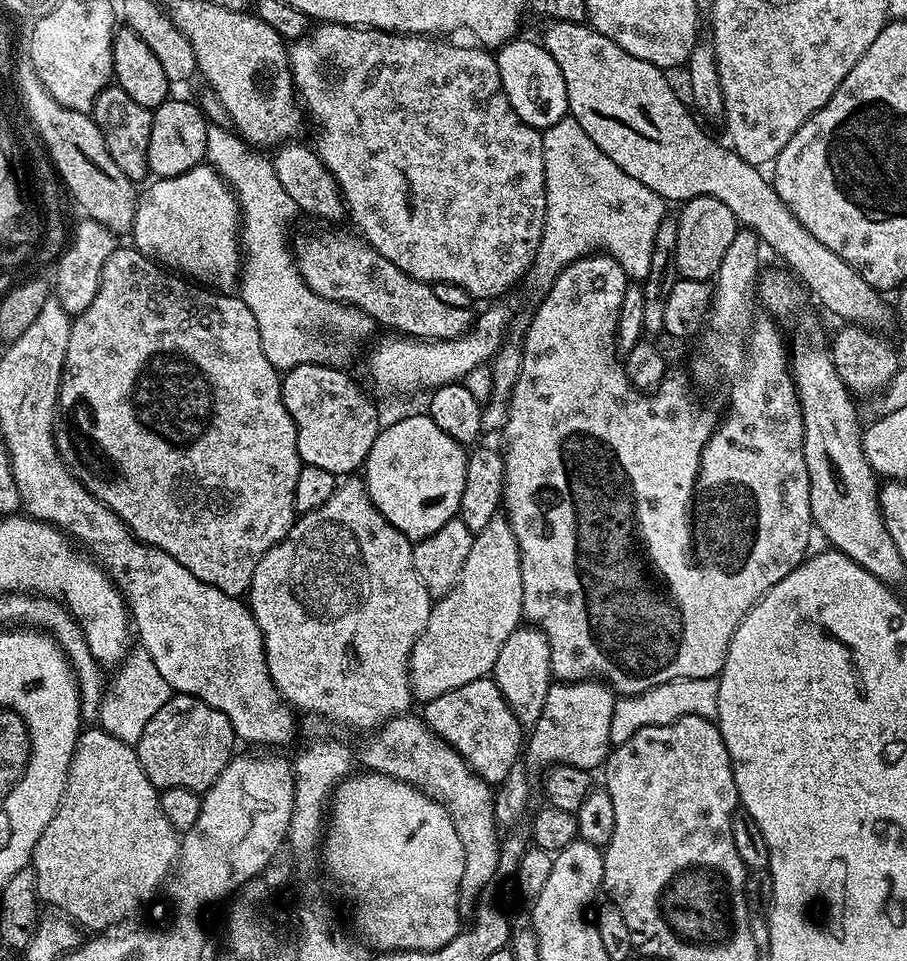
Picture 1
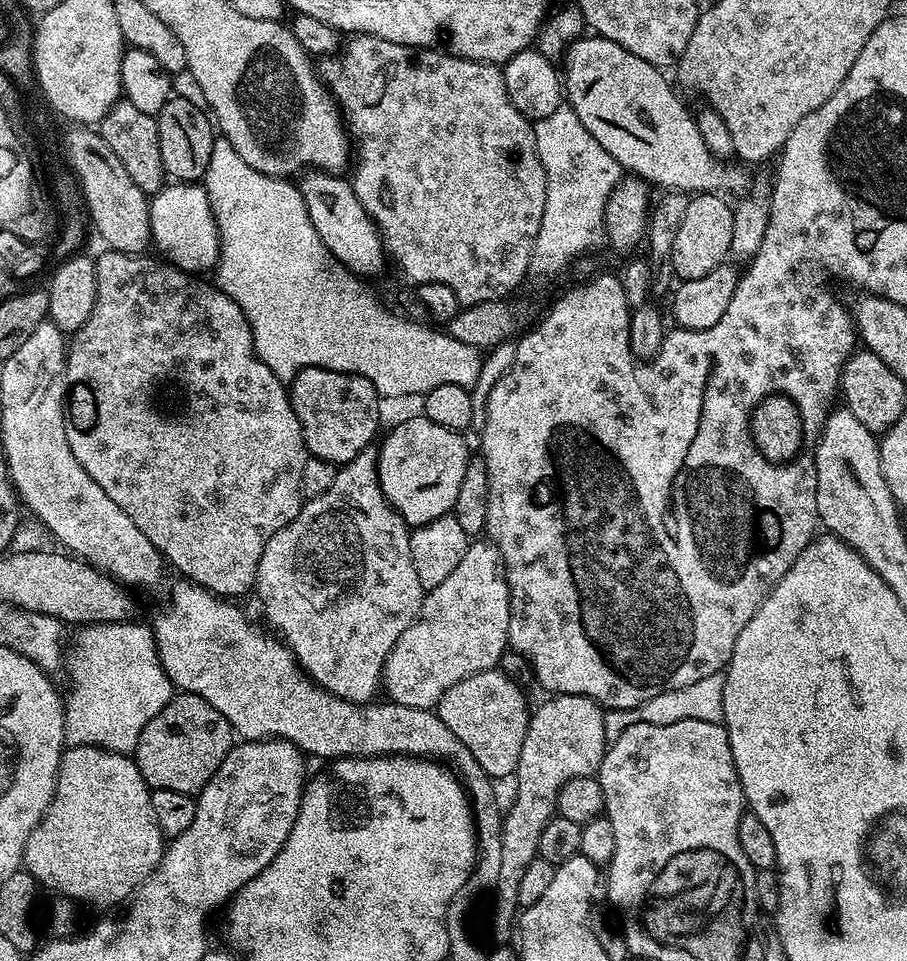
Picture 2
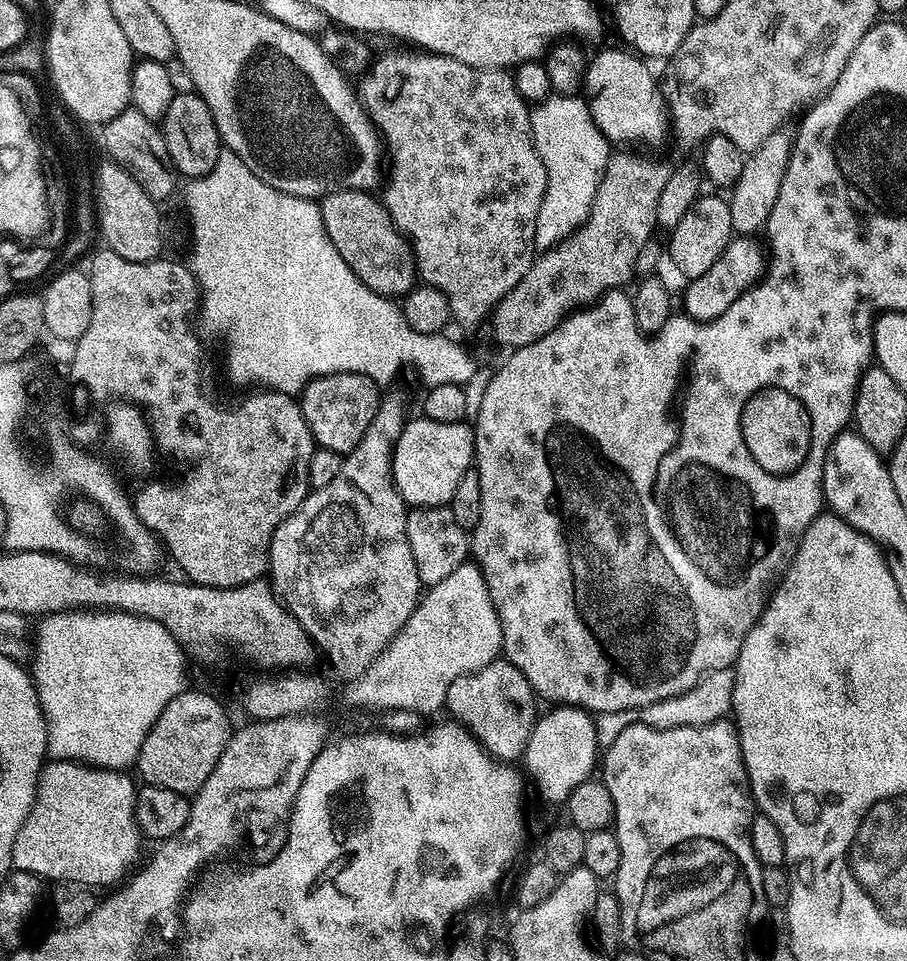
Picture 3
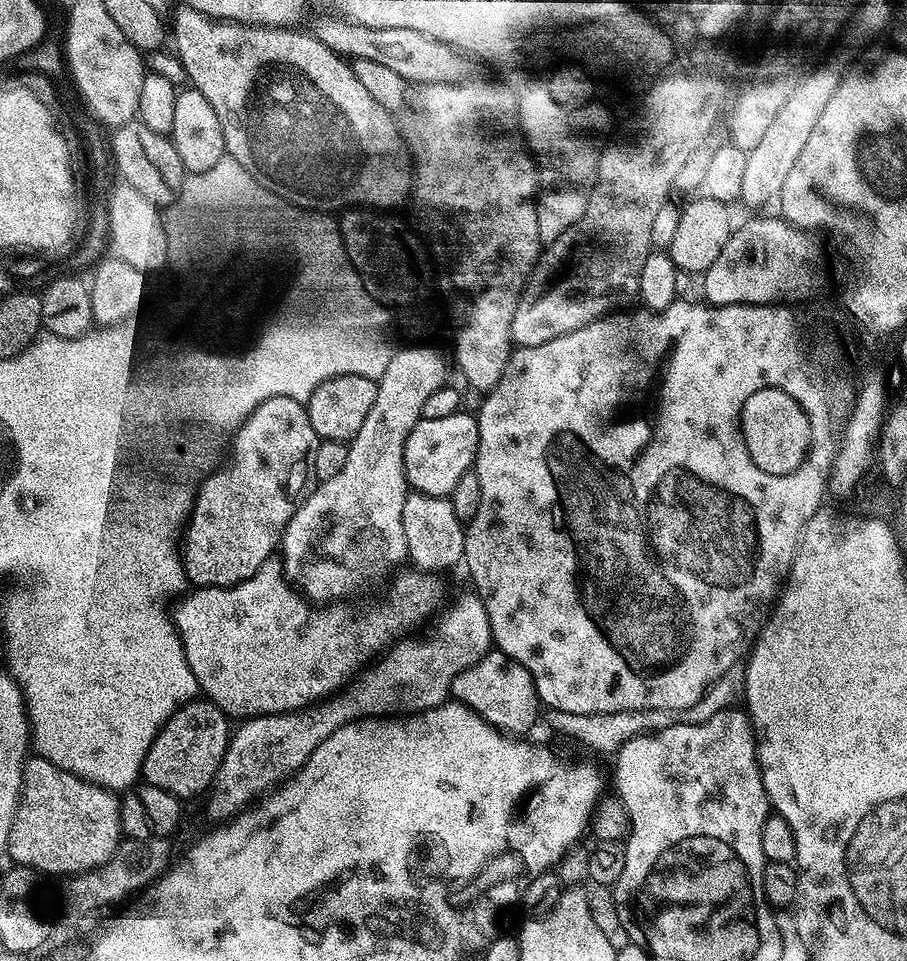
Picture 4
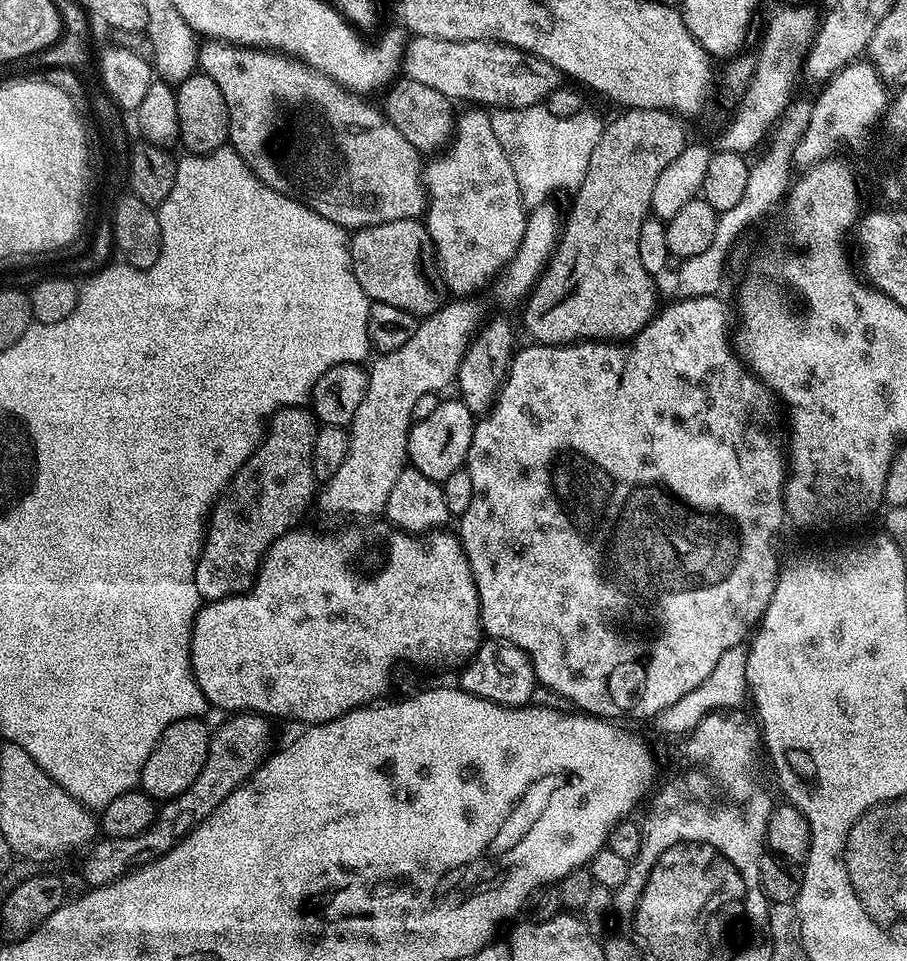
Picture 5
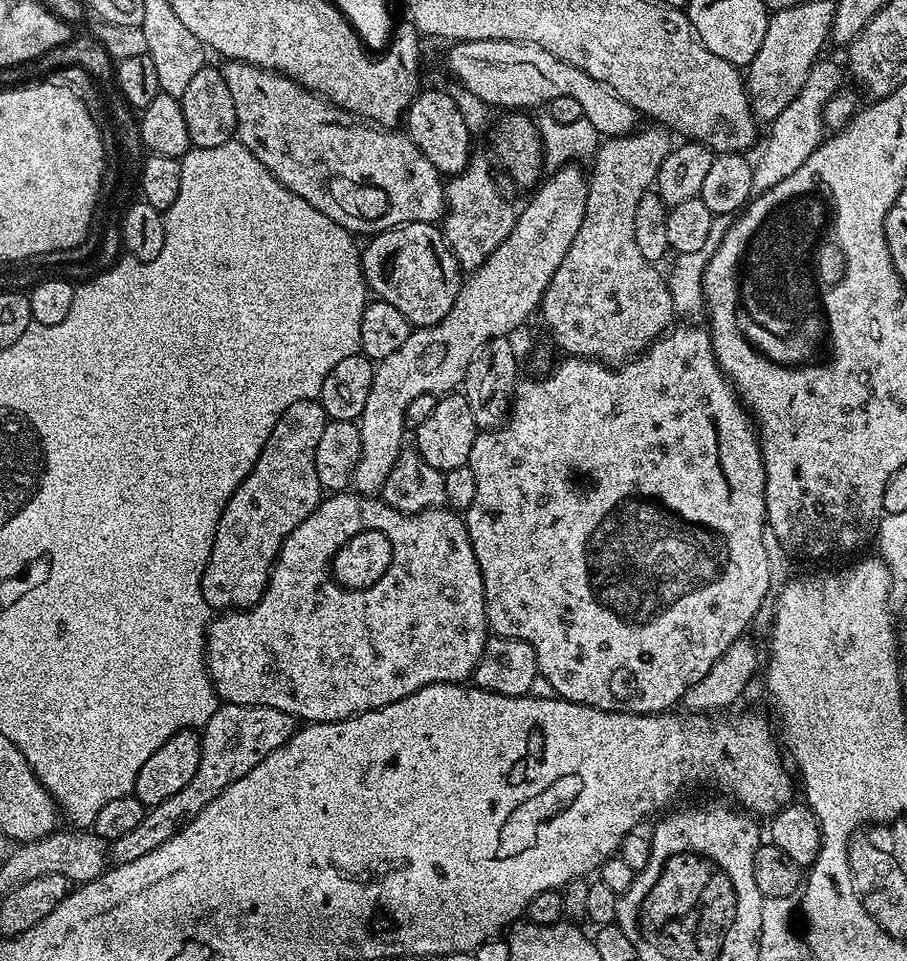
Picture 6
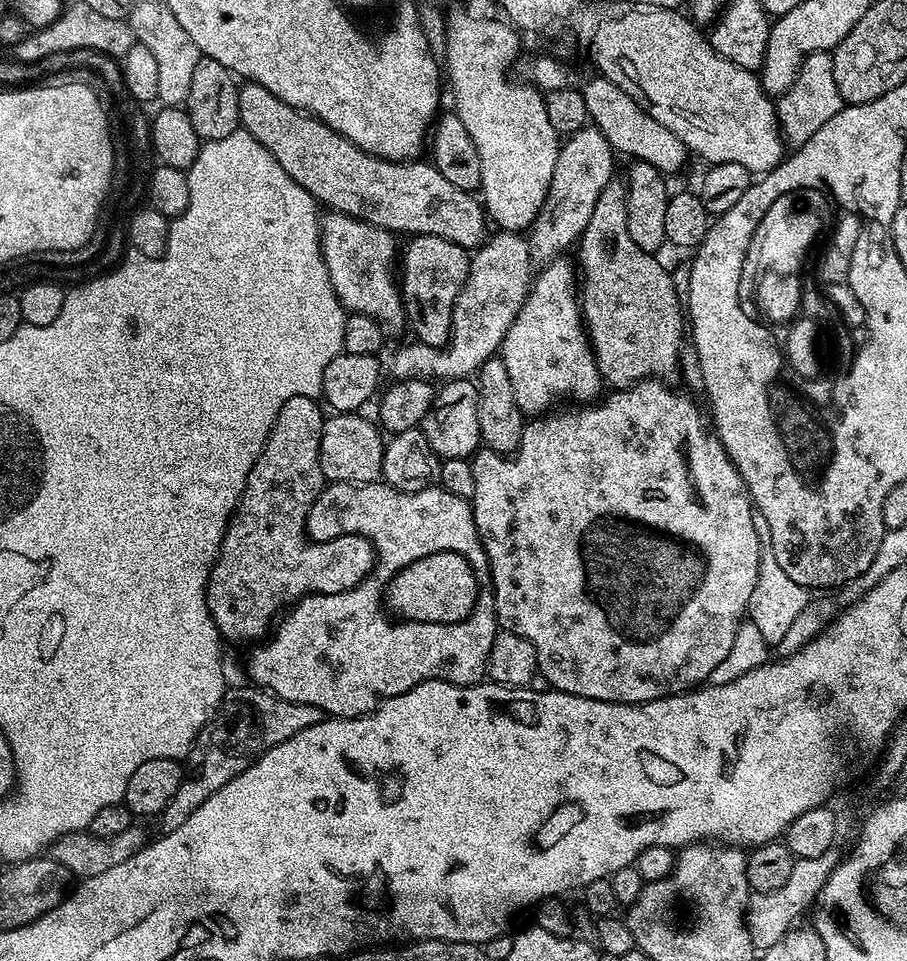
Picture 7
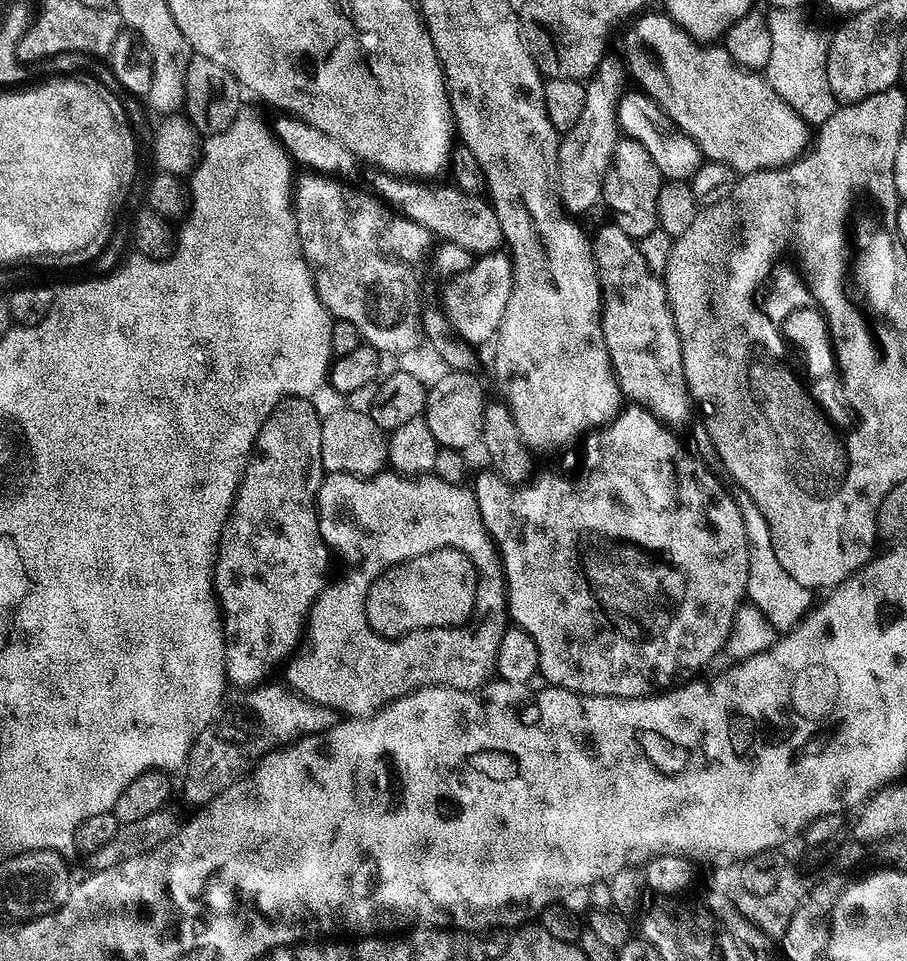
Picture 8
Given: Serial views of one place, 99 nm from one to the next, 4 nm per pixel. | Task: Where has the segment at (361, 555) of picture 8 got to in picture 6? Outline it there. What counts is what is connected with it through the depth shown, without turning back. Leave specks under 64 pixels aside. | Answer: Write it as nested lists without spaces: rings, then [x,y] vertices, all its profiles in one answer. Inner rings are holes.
[[[352,490],[325,495],[317,503],[315,510],[305,520],[298,522],[294,530],[290,530],[290,534],[282,542],[275,564],[272,565],[266,590],[256,603],[254,609],[256,625],[253,628],[252,615],[253,613],[248,610],[228,610],[217,615],[220,617],[217,620],[215,617],[208,625],[204,638],[204,661],[208,663],[208,676],[216,687],[217,697],[225,704],[245,704],[247,708],[270,706],[274,710],[282,710],[286,714],[295,716],[297,721],[310,724],[329,724],[335,720],[347,720],[350,716],[381,708],[390,702],[398,702],[431,684],[458,684],[467,681],[467,676],[469,679],[475,673],[478,662],[482,658],[482,650],[490,639],[482,570],[478,566],[478,558],[474,558],[474,546],[470,546],[467,523],[447,506],[405,514],[394,510],[375,495],[357,494]],[[373,530],[382,530],[382,534],[390,538],[392,561],[386,574],[382,574],[382,578],[378,578],[378,582],[369,588],[356,586],[349,590],[345,585],[336,583],[330,571],[332,557],[351,536],[356,536],[360,532],[373,532]]]

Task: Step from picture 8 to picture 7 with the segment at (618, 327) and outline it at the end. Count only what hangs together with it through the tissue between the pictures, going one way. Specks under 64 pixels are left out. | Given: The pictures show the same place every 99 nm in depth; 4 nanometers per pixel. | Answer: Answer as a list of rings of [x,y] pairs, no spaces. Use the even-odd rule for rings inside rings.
[[[613,182],[607,184],[598,194],[598,202],[594,202],[594,214],[590,214],[590,222],[586,222],[586,230],[580,235],[578,249],[580,248],[580,264],[578,260],[578,299],[580,302],[580,315],[584,317],[584,327],[588,333],[588,343],[592,345],[592,353],[596,359],[596,365],[600,371],[600,379],[605,385],[613,389],[631,388],[633,384],[641,380],[653,378],[668,378],[668,375],[680,364],[680,347],[686,344],[686,316],[682,311],[682,296],[677,292],[676,284],[672,281],[672,272],[664,269],[659,264],[653,253],[639,249],[630,238],[627,226],[627,196],[628,190],[623,183]]]

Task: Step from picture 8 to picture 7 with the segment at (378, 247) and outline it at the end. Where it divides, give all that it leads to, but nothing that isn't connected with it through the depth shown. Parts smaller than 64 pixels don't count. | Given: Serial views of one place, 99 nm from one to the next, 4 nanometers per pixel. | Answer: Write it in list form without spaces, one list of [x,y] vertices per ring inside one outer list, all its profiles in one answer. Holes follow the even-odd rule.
[[[329,211],[327,215],[320,221],[320,253],[324,256],[334,294],[349,313],[368,316],[389,333],[404,328],[406,317],[401,289],[397,277],[392,277],[392,267],[395,269],[398,264],[397,237],[385,228],[341,212]]]

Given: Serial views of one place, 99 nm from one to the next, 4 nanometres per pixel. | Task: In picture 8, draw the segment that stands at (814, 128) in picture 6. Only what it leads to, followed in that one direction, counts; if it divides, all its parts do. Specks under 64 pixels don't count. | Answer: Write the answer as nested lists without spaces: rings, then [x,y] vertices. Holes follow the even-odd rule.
[[[774,8],[767,13],[770,26],[770,62],[762,69],[768,85],[803,118],[809,126],[819,126],[834,114],[838,102],[826,82],[829,33],[815,28],[799,8]]]

